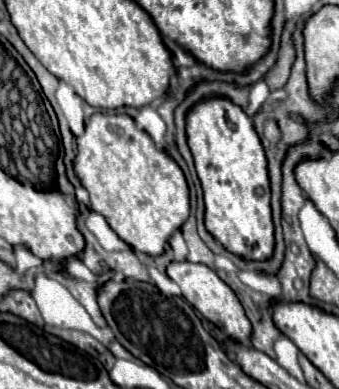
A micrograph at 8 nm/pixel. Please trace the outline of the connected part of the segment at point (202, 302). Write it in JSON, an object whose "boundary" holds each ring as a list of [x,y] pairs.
{"boundary":[[[173,260],[173,262],[167,266],[167,276],[169,276],[173,282],[177,282],[177,286],[179,286],[181,292],[183,292],[183,296],[185,296],[209,322],[213,322],[227,338],[233,338],[233,340],[239,340],[239,342],[247,342],[247,340],[249,340],[251,322],[247,320],[241,302],[237,300],[235,292],[233,292],[209,266],[205,266],[205,264],[195,264],[195,262],[189,262],[189,260],[183,260],[183,262]]]}

